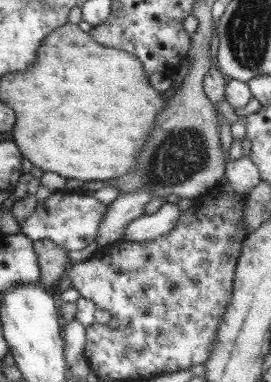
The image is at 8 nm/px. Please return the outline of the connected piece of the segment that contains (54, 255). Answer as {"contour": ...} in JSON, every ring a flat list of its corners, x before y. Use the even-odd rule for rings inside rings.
{"contour":[[35,240,33,249,39,259,40,279,39,283,46,288,54,290,55,283,59,281,61,273,67,265,67,255,63,248,55,245,51,240]]}

